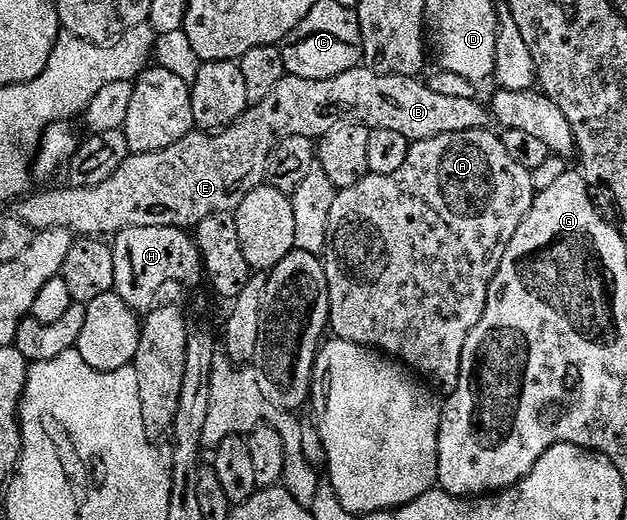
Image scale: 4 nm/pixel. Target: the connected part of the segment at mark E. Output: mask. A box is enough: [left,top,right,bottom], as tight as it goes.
[16,68,398,236]

